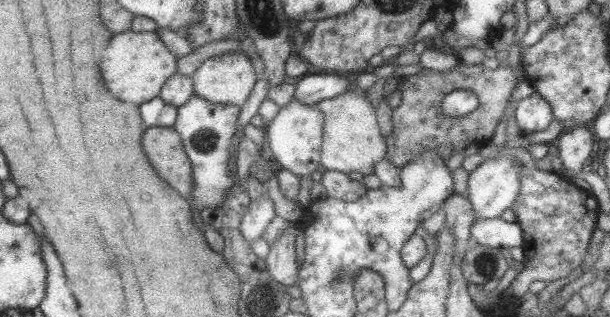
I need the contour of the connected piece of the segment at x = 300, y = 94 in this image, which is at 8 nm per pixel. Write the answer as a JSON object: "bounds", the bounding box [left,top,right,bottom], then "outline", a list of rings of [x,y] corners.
{"bounds":[293,71,349,105],"outline":[[[318,71],[304,76],[296,84],[293,100],[315,105],[321,100],[334,98],[347,91],[349,84],[346,74]]]}

